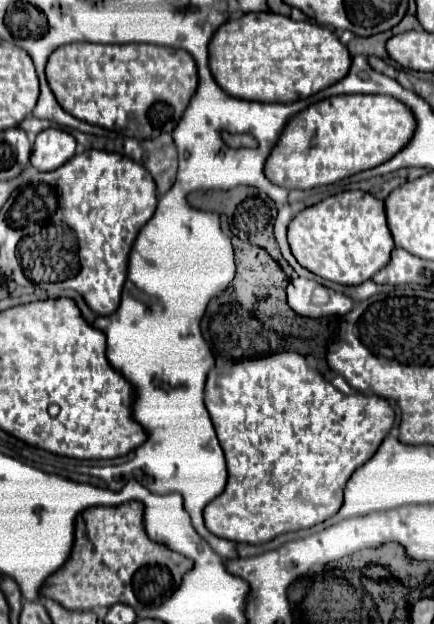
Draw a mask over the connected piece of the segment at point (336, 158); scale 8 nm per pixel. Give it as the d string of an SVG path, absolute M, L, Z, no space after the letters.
M382 94L332 96L302 110L298 116L294 116L286 124L278 146L272 150L272 156L266 162L264 172L274 184L286 186L288 190L294 190L294 188L310 190L316 186L328 186L342 178L354 176L358 172L364 172L388 162L394 154L398 154L402 148L408 146L414 132L416 132L414 112L396 98L382 96Z

